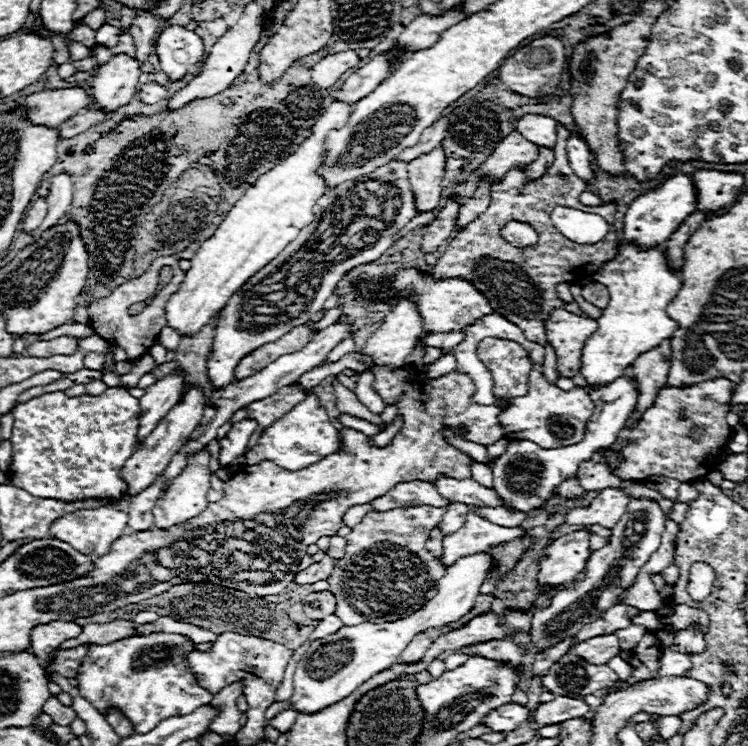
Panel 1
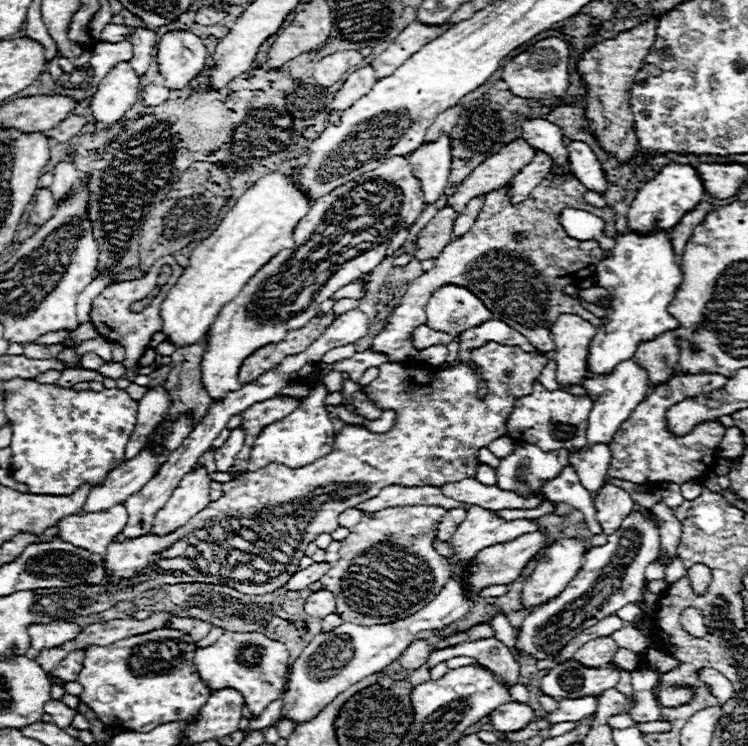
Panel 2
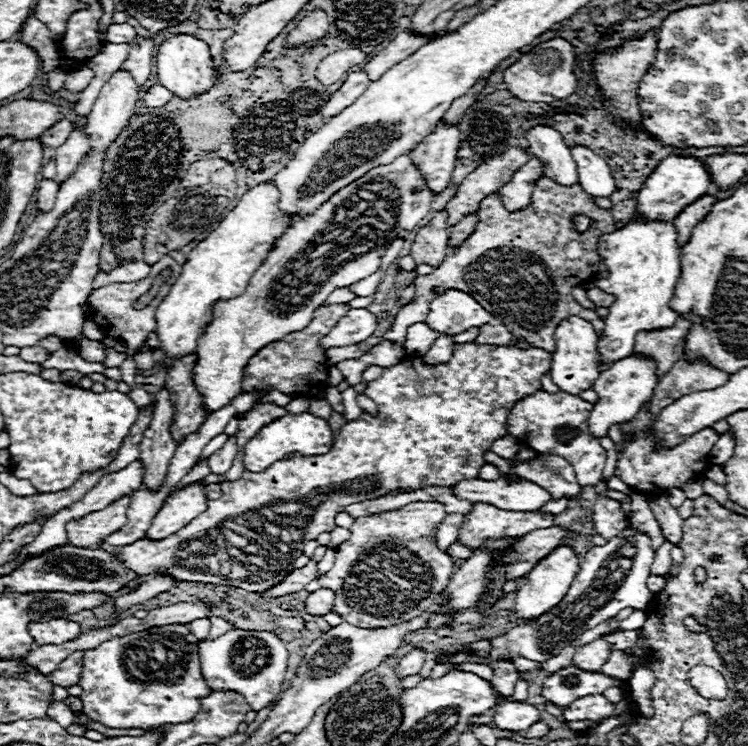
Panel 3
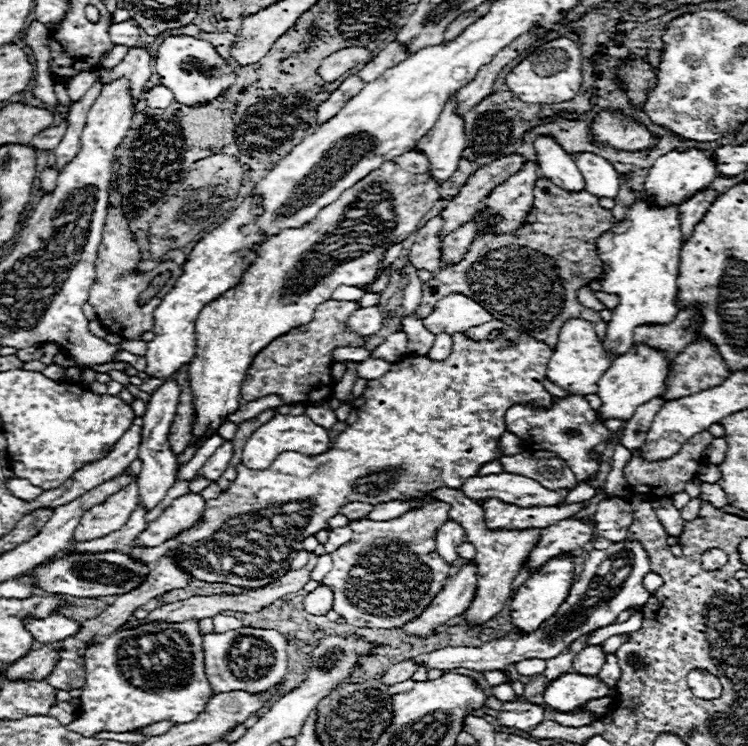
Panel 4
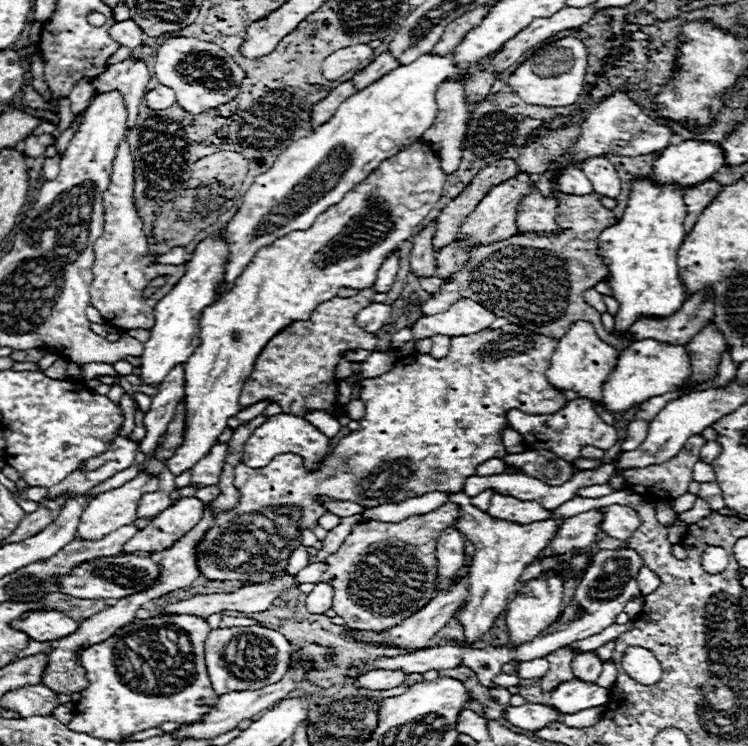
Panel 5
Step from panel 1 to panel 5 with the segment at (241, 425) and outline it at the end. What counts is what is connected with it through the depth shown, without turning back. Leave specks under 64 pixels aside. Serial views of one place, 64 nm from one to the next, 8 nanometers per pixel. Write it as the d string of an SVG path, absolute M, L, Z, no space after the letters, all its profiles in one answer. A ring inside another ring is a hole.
M216 444L212 446L210 454L204 456L192 470L192 484L198 488L204 486L216 486L224 468L224 460L226 460L226 452L228 452L228 444Z

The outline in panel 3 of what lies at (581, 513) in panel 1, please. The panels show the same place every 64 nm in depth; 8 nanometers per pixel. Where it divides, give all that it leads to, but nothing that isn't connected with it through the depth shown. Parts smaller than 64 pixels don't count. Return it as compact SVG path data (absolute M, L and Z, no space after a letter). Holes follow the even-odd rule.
M604 490L596 500L596 532L604 538L618 536L630 520L630 496L618 490Z

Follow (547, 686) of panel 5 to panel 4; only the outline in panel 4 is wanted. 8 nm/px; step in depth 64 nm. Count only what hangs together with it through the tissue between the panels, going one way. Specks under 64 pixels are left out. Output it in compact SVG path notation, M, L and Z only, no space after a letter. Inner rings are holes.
M584 634L584 638L574 640L566 650L562 650L562 654L546 660L544 676L546 676L548 682L552 682L554 678L558 678L560 674L570 672L570 668L572 668L572 658L578 654L578 650L582 650L582 648L588 644L588 638L590 638L590 634Z

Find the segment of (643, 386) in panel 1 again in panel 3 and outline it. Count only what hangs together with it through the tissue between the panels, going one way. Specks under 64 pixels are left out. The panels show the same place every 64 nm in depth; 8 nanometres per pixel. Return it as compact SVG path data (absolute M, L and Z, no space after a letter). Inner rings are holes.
M678 318L678 322L672 328L666 330L652 330L642 332L636 336L634 354L648 356L656 362L656 376L666 376L674 362L678 362L684 354L684 336L688 332L690 324L684 318Z

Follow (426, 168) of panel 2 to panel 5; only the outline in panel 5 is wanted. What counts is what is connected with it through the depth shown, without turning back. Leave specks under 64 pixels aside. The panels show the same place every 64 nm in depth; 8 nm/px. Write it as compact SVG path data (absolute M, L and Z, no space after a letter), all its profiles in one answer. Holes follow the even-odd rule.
M444 82L436 92L438 116L430 130L422 134L436 154L440 156L440 166L444 174L458 170L462 158L462 138L466 132L468 108L464 104L464 82Z

